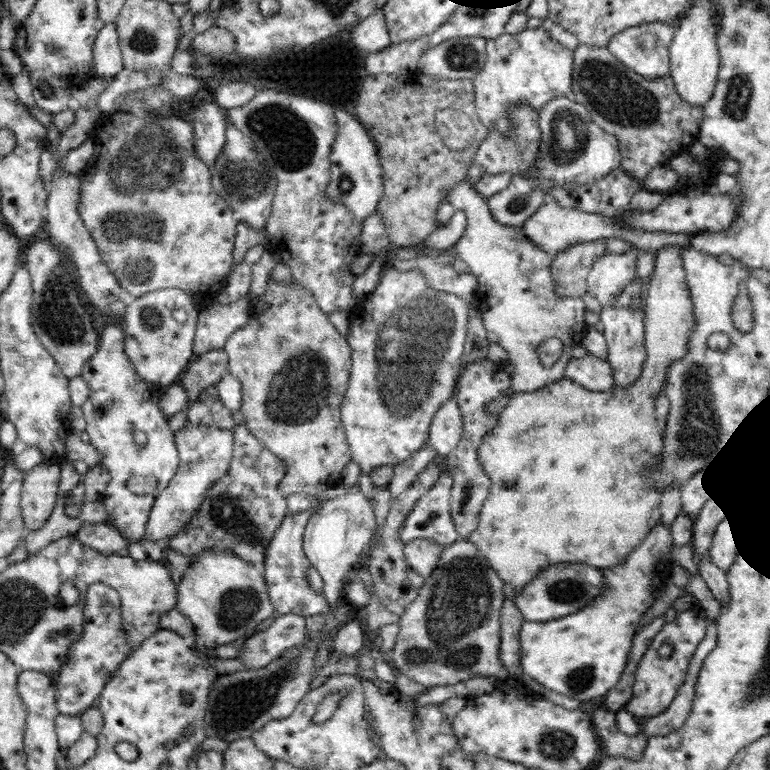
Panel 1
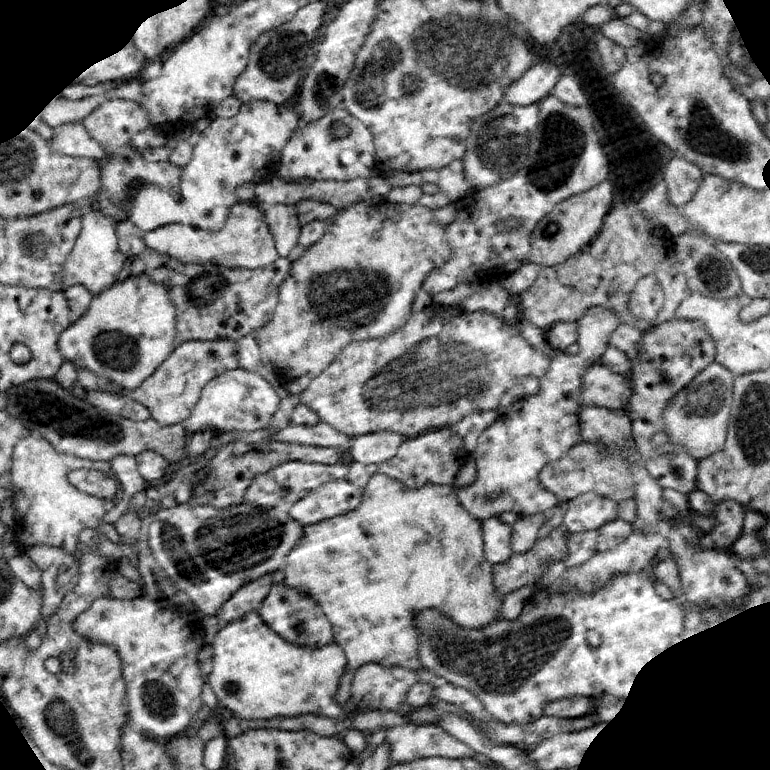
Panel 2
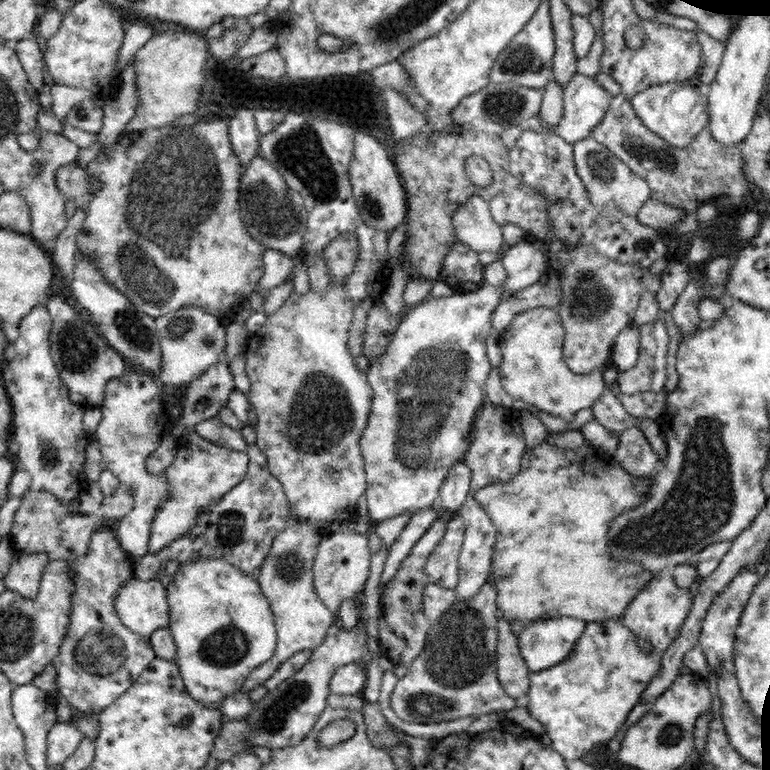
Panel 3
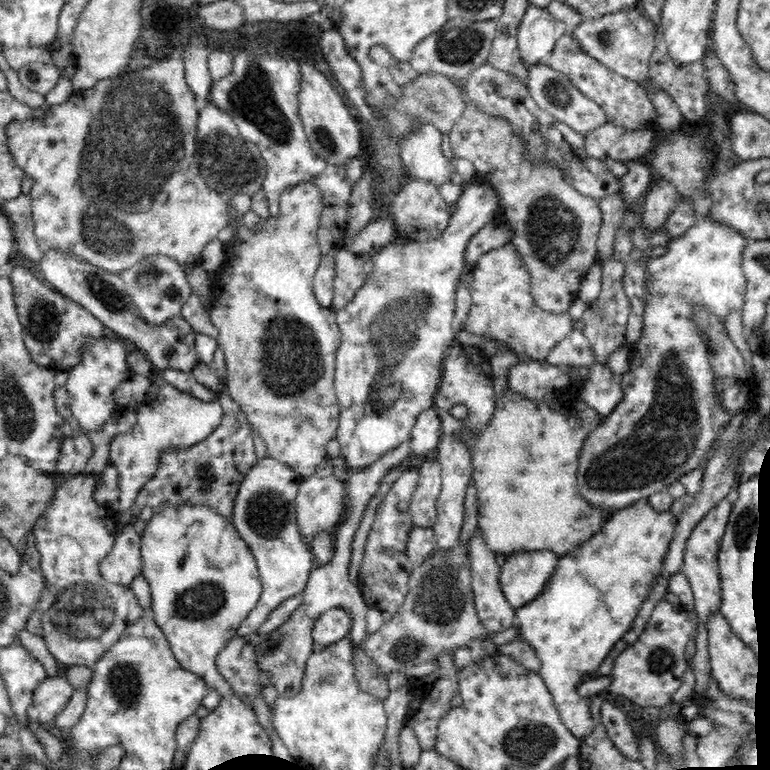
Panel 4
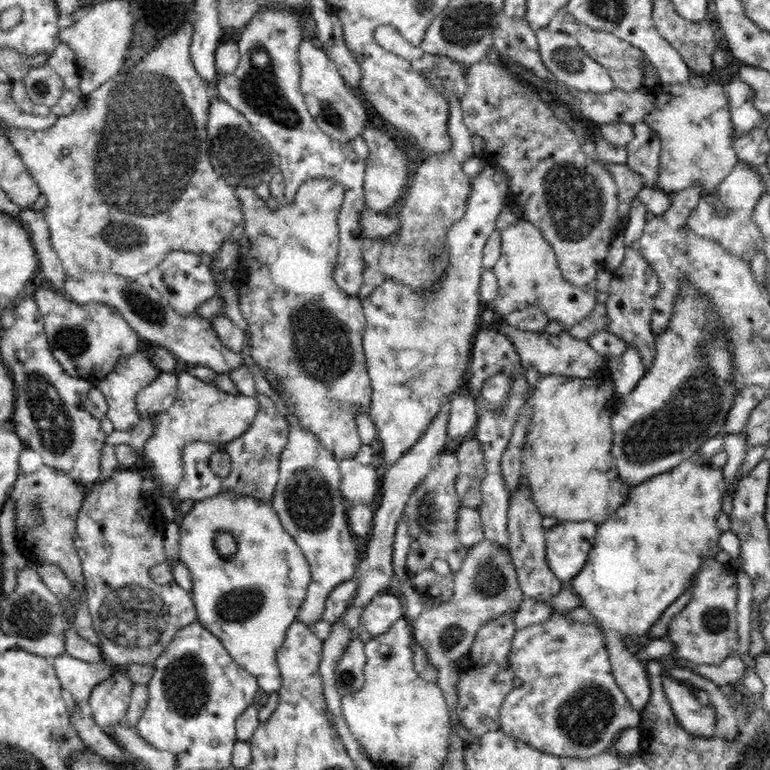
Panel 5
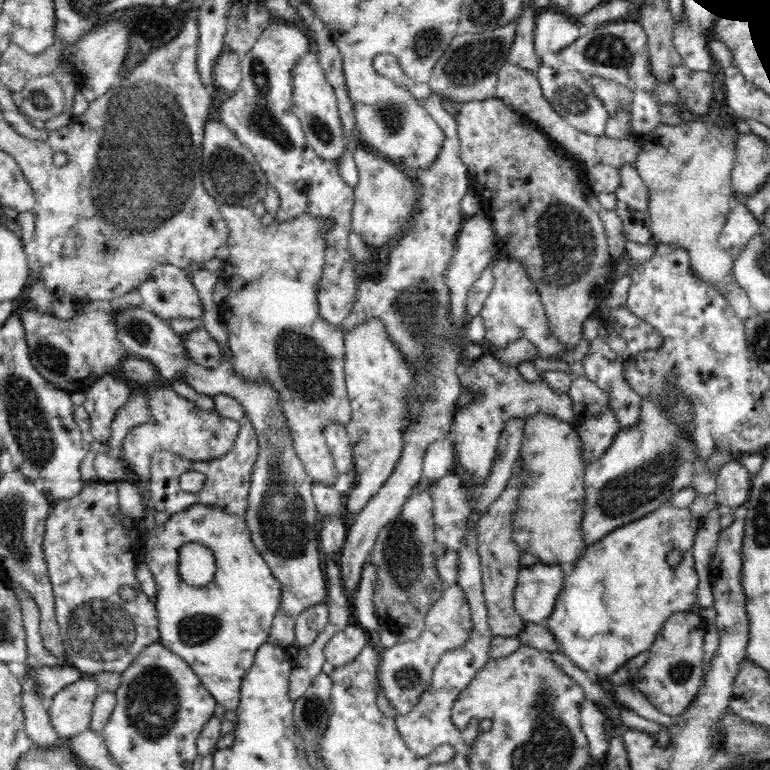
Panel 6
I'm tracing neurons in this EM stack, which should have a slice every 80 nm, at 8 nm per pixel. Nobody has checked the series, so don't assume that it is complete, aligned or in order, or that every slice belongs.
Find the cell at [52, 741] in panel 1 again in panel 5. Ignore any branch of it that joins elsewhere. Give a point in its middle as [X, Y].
[79, 680]

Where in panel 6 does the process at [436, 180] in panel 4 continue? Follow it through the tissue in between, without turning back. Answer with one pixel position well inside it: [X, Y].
[412, 8]

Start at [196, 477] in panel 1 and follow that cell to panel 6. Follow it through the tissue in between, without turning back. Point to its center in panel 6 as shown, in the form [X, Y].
[181, 427]

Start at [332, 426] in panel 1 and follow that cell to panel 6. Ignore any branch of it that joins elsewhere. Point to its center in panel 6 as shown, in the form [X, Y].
[277, 338]

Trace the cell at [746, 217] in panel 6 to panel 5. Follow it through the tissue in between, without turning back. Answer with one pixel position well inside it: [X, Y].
[741, 191]

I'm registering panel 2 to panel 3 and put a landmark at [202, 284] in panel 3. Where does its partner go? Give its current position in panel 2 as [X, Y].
[398, 126]

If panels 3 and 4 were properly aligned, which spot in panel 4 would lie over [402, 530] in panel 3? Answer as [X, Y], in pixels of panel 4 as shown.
[377, 472]

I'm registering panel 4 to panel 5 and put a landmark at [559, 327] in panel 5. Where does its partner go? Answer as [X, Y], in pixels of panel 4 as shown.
[530, 355]

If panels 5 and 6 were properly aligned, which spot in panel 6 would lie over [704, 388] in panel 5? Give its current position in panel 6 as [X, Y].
[684, 439]

